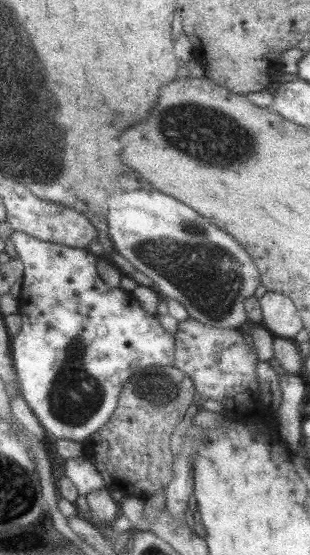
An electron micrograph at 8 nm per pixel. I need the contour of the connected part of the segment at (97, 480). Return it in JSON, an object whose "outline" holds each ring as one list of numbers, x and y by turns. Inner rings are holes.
{"outline":[[84,455,74,457,74,459,65,459,64,476,72,482,80,495,86,495,94,489,104,488,104,479,96,471,92,461]]}

